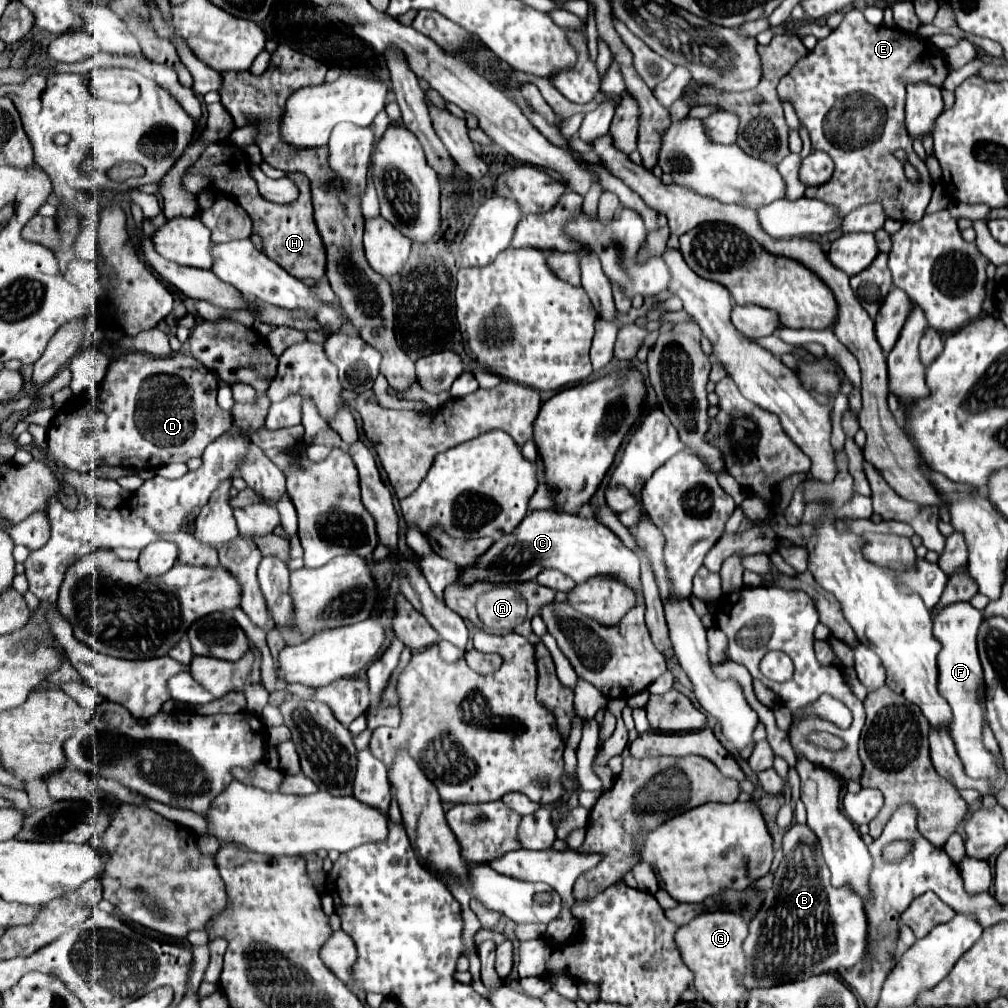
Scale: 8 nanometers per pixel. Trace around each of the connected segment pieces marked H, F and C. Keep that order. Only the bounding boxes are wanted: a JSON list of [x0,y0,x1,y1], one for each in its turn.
[[189,143,325,281],[931,603,997,779],[461,511,641,595]]

